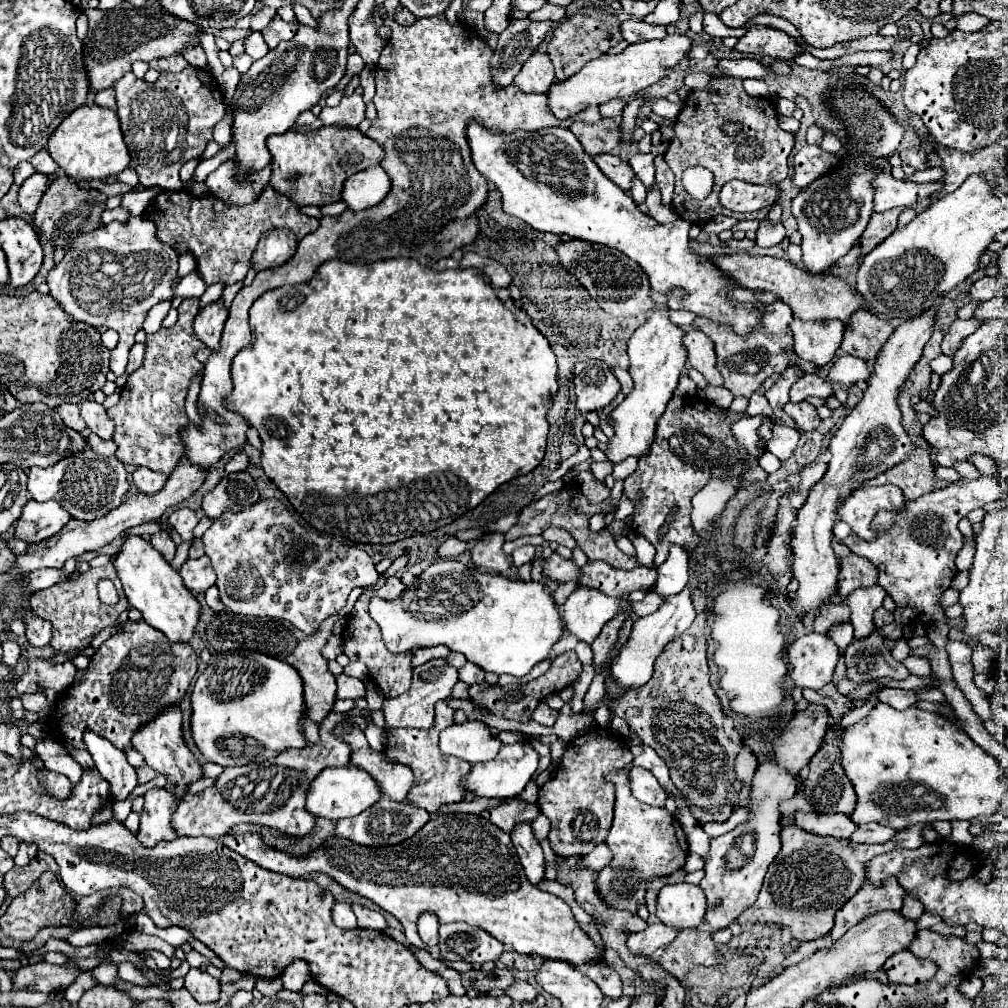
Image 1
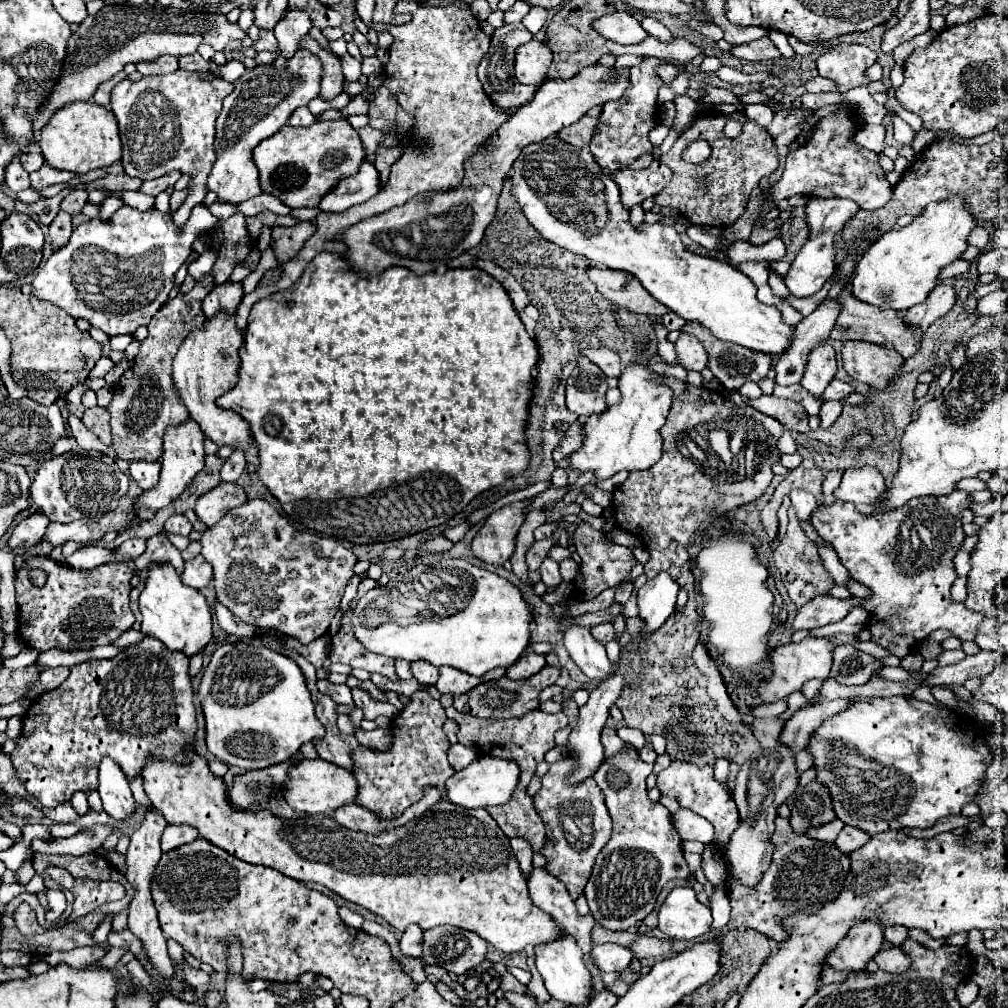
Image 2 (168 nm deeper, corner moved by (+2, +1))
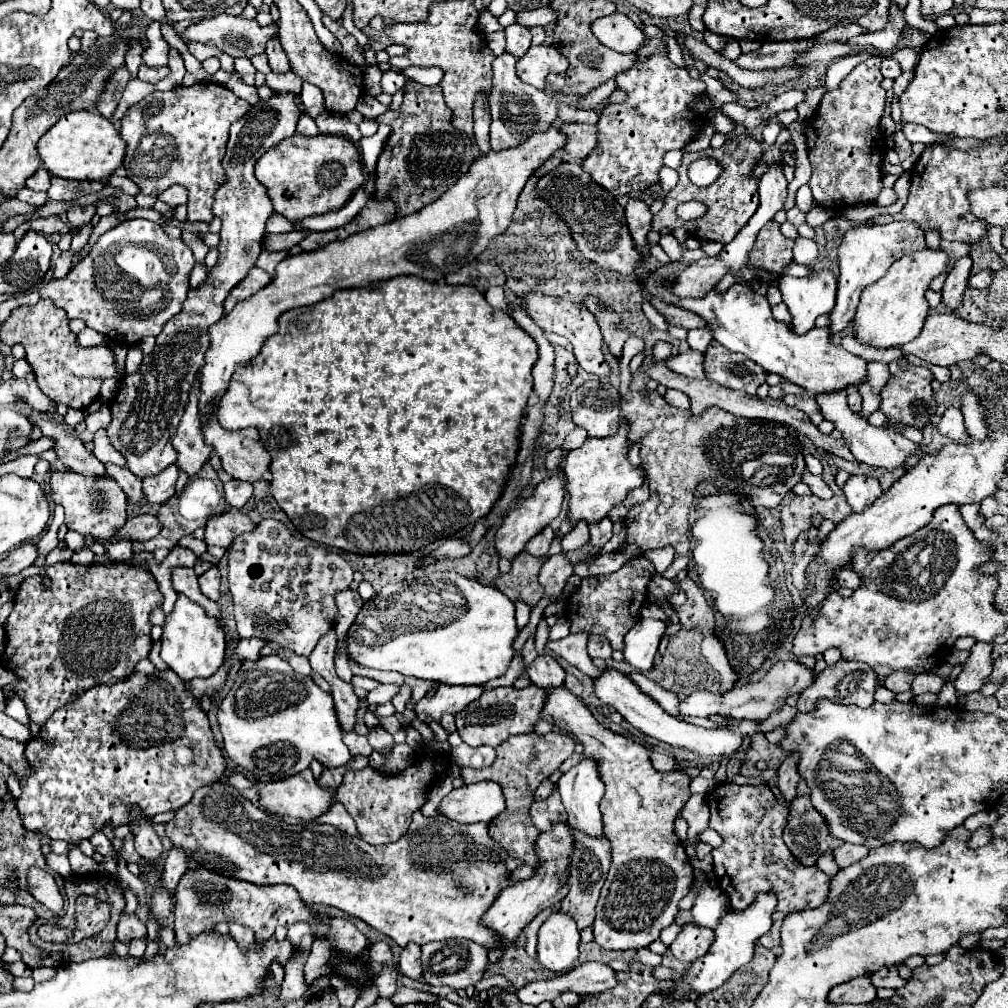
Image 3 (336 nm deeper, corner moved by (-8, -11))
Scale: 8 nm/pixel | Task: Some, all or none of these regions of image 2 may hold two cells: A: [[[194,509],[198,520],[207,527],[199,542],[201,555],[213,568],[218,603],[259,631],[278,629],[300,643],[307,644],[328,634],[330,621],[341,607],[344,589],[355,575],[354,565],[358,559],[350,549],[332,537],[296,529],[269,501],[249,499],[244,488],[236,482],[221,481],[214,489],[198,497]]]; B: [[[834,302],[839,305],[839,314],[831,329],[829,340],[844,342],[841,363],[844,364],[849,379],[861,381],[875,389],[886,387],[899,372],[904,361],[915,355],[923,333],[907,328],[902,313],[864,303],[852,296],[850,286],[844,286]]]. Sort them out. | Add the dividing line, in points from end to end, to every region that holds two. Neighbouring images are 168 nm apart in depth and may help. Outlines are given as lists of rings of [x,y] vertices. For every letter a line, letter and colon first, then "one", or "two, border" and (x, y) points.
A: two, border (250, 499), (230, 508), (214, 524), (207, 527)
B: two, border (844, 342), (849, 339), (871, 341), (888, 348), (894, 348), (901, 354), (904, 360)

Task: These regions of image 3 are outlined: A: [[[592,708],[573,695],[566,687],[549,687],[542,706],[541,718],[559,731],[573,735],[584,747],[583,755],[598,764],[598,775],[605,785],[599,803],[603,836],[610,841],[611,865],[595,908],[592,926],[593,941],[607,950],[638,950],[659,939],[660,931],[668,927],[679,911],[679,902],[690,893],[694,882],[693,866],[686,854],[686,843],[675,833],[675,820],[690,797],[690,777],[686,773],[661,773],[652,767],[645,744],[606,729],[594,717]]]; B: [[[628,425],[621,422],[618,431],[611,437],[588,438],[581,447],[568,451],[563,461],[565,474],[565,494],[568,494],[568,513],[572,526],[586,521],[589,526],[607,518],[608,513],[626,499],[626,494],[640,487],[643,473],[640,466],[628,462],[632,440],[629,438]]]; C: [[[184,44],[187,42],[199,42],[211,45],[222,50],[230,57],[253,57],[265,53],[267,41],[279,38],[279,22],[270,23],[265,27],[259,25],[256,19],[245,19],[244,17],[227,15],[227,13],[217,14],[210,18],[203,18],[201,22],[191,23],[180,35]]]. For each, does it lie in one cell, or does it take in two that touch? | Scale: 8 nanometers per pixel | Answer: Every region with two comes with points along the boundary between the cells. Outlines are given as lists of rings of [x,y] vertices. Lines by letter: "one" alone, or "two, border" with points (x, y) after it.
A: one
B: one
C: one

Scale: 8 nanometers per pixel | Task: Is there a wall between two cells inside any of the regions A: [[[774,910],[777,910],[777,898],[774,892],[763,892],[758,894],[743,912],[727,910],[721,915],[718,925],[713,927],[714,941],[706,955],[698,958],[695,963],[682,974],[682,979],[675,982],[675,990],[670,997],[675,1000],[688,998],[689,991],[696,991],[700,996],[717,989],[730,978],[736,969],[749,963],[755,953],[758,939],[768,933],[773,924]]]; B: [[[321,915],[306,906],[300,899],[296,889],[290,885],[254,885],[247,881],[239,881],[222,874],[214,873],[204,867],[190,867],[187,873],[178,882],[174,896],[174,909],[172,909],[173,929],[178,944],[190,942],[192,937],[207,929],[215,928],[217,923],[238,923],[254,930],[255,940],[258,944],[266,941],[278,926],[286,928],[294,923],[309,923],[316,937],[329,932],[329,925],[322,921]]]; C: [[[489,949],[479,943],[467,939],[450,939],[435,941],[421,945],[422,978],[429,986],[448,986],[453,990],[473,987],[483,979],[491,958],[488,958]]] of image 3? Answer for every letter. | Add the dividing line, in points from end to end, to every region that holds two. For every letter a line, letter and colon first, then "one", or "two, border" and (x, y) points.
A: one
B: one
C: one

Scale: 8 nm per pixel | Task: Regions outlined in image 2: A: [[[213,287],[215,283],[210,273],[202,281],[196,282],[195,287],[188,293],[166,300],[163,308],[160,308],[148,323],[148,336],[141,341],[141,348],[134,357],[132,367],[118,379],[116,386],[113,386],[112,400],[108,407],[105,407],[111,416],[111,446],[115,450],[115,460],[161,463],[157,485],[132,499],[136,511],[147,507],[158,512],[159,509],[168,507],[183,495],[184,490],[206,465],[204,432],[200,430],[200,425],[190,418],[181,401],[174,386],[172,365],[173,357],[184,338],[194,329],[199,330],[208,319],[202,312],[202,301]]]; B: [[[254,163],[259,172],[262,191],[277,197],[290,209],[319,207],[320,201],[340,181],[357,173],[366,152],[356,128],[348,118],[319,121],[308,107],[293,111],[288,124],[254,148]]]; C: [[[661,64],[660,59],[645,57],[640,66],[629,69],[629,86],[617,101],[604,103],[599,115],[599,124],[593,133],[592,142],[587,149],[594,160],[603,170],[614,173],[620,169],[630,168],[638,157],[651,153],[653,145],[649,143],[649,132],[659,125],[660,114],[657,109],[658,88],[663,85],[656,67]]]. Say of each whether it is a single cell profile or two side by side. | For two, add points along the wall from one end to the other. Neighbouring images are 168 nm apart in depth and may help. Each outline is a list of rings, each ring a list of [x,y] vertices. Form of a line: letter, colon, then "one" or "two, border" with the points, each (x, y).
A: two, border (189, 418), (180, 424), (171, 425), (165, 431), (162, 437), (162, 451), (159, 461)
B: two, border (318, 120), (308, 126), (288, 124)
C: one

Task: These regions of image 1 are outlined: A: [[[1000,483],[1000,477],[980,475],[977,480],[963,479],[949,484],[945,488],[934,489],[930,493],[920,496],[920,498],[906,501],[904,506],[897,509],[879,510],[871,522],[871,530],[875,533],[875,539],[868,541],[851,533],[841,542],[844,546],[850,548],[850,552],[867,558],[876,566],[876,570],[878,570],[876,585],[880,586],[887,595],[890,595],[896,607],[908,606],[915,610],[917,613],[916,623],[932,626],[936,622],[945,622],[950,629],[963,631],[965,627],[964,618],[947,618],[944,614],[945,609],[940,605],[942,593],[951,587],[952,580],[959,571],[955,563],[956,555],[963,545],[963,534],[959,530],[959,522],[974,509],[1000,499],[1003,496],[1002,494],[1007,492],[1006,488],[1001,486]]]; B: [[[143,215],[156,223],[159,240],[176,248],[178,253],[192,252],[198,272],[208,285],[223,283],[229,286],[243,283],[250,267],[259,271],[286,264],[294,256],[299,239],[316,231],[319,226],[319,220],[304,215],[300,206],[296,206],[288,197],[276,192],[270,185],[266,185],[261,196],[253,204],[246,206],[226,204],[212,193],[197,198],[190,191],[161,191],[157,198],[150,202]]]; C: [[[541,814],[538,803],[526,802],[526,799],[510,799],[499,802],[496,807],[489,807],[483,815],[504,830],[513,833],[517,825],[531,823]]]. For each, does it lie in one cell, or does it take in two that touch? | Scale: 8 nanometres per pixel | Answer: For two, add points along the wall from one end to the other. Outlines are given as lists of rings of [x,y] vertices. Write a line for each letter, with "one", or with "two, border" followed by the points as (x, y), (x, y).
A: one
B: two, border (298, 239), (289, 229), (278, 227), (268, 229), (257, 242), (250, 258), (251, 266)
C: one

